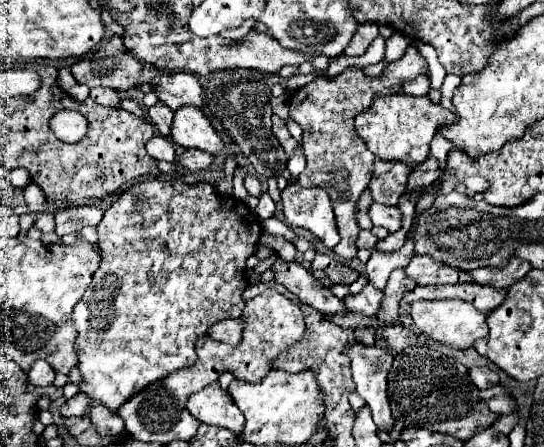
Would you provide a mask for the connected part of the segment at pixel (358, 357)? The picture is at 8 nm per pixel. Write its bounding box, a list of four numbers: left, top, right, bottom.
[344,343,394,431]

